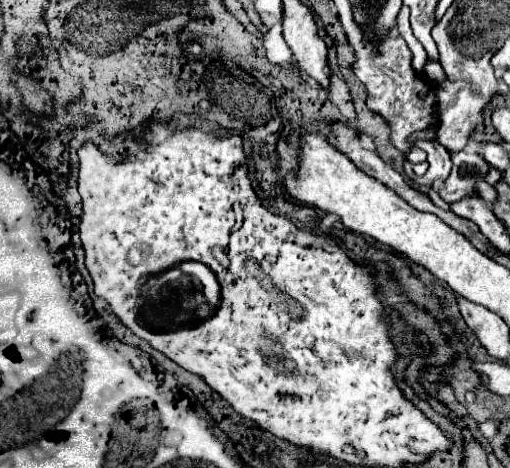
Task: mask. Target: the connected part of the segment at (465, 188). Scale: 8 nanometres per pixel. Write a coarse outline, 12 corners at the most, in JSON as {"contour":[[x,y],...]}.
{"contour":[[472,152],[452,156],[452,174],[440,196],[458,202],[480,198],[476,184],[492,166]]}

